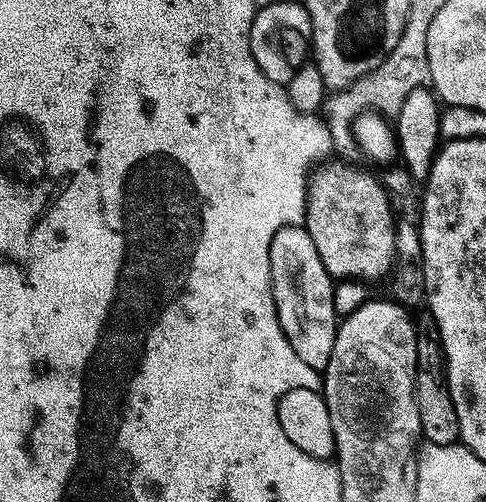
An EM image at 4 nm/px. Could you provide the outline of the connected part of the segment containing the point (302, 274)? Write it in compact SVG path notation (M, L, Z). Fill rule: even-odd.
M283 225L270 243L270 271L276 317L296 359L317 371L330 363L338 316L334 309L334 279L322 267L318 247L303 225Z

